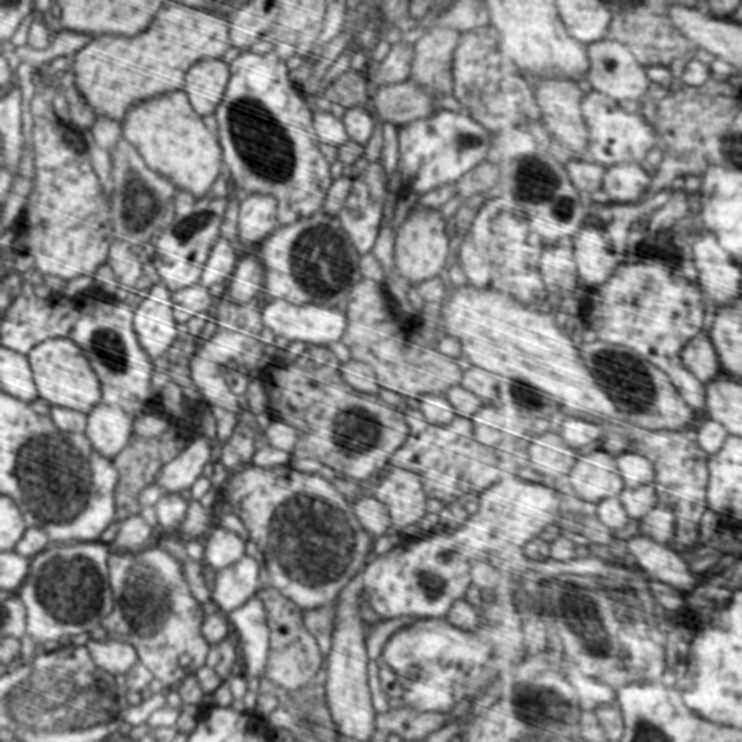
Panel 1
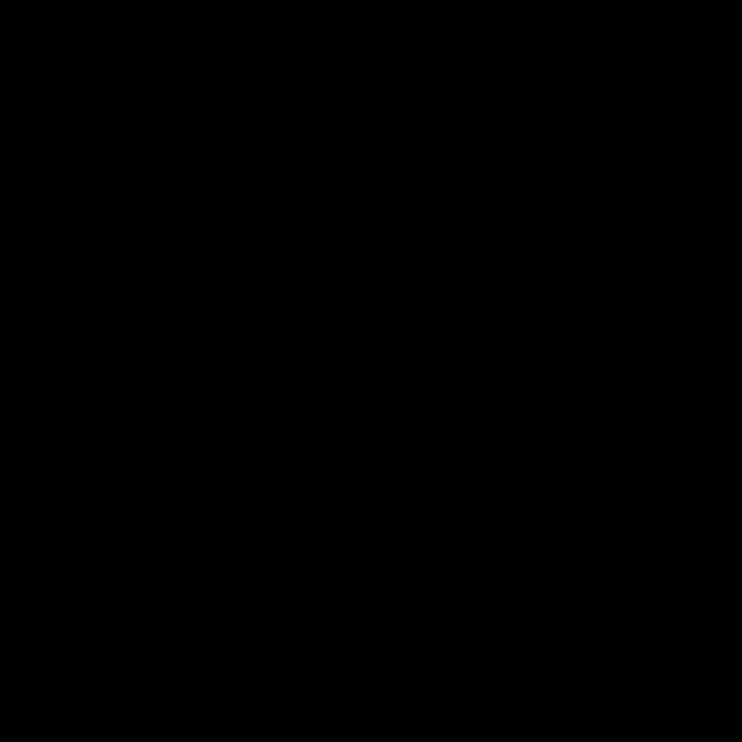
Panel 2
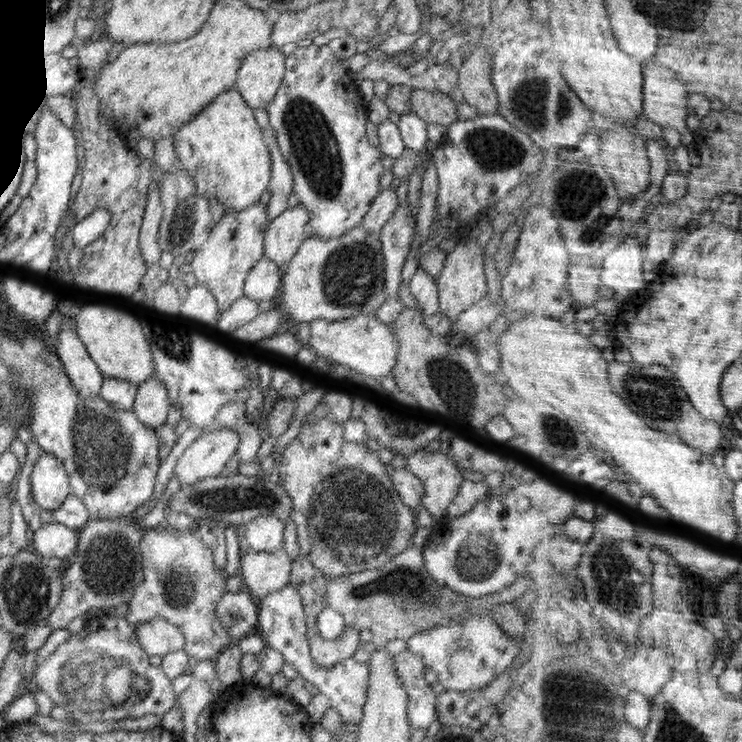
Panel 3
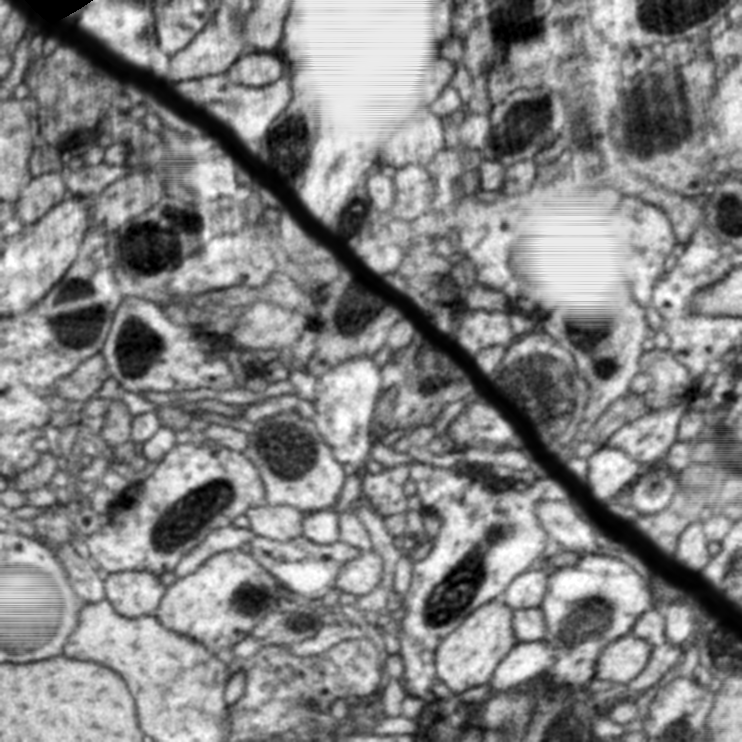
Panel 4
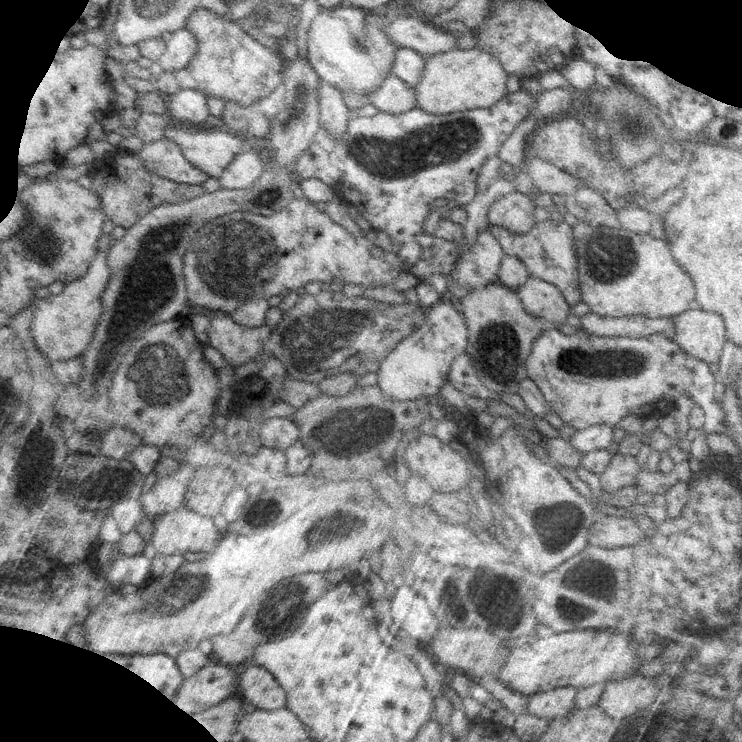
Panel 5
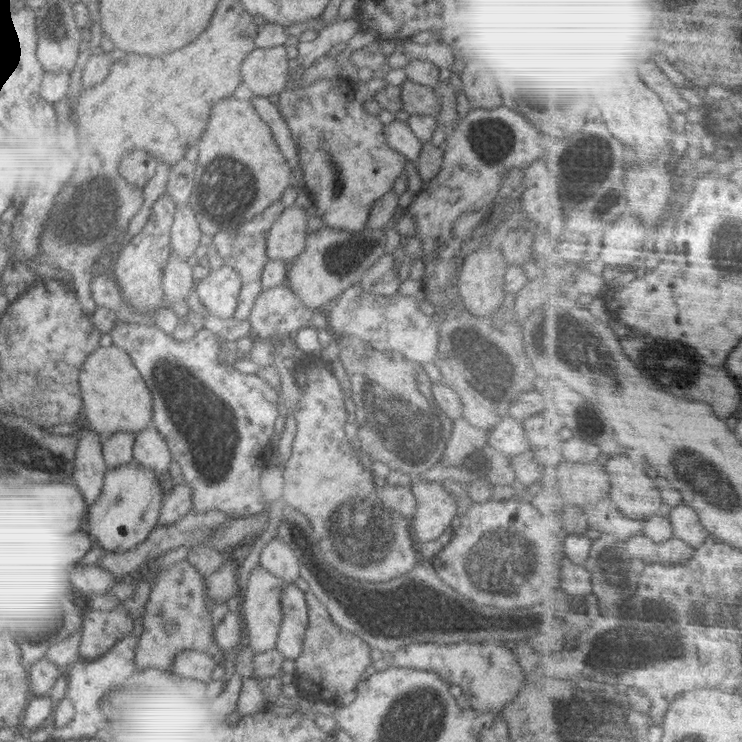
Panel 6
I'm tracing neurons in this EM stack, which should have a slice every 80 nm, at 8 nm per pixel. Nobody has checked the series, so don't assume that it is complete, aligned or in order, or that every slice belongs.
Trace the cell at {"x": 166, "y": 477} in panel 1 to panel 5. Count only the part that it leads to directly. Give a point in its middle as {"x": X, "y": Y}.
{"x": 334, "y": 115}

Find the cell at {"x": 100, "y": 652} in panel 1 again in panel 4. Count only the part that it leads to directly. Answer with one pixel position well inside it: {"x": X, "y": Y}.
{"x": 691, "y": 553}

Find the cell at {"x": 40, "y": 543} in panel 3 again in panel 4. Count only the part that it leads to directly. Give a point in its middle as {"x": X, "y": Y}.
{"x": 680, "y": 622}

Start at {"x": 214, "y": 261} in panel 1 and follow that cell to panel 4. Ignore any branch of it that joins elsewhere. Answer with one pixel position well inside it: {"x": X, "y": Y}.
{"x": 323, "y": 525}

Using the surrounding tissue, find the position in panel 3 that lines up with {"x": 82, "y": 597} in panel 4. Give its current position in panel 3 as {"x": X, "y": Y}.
{"x": 276, "y": 22}

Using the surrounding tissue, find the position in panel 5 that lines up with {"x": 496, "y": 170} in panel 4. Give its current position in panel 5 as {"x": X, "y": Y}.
{"x": 138, "y": 462}

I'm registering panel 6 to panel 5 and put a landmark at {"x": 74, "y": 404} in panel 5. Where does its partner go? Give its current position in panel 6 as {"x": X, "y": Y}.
{"x": 552, "y": 632}

